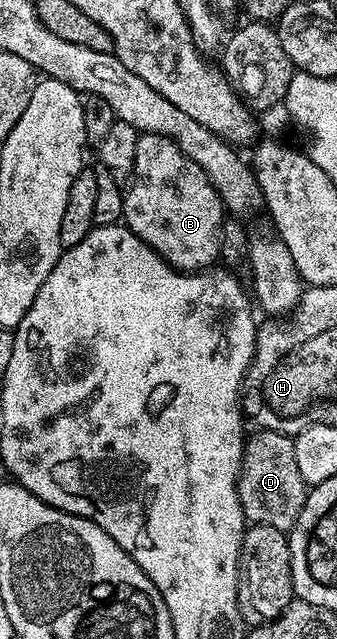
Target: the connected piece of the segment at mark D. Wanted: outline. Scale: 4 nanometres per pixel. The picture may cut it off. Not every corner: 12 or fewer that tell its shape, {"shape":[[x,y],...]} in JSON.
{"shape":[[257,429],[236,485],[245,519],[291,531],[310,489],[294,441]]}

